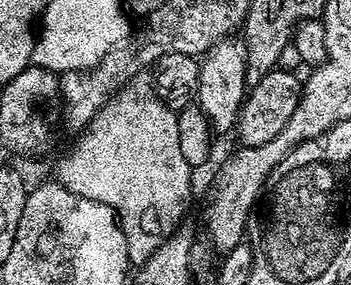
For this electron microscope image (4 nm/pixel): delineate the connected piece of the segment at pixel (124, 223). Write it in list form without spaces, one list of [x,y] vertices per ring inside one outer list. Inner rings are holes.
[[[135,76],[103,105],[88,127],[78,133],[75,145],[64,154],[55,168],[54,179],[62,188],[81,194],[112,208],[127,239],[127,258],[132,265],[142,266],[148,256],[152,256],[161,245],[174,236],[187,203],[191,200],[191,174],[193,168],[185,162],[181,154],[178,138],[178,118],[176,109],[163,103],[155,94],[154,87],[143,77]]]

